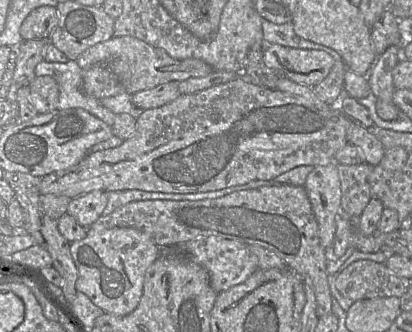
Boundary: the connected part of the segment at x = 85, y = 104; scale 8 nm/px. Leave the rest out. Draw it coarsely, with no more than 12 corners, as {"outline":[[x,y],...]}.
{"outline":[[43,60],[36,77],[58,83],[58,109],[82,108],[112,126],[116,114],[81,90],[76,60]]}

